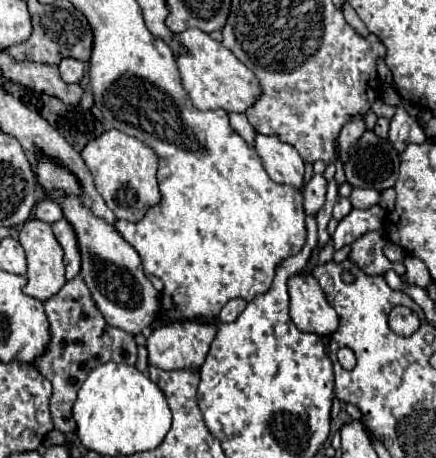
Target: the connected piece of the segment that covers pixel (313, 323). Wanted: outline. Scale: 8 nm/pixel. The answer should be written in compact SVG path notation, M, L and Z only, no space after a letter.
M296 274L288 280L290 316L300 332L332 336L338 328L338 314L326 300L320 284L312 274Z

